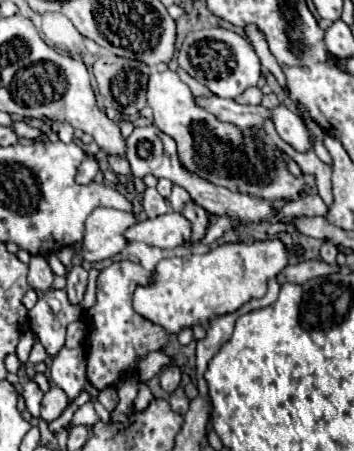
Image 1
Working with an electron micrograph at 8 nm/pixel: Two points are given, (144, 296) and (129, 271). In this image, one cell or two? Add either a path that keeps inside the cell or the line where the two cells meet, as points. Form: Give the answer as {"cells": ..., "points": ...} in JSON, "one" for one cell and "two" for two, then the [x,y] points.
{"cells":"two","points":[[153,272],[153,278],[148,285],[139,285],[135,289],[133,307],[142,318],[161,326],[168,333],[169,337]]}

